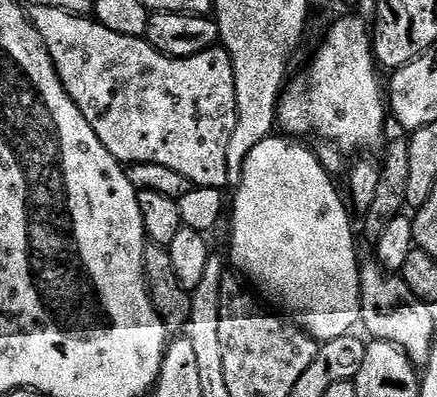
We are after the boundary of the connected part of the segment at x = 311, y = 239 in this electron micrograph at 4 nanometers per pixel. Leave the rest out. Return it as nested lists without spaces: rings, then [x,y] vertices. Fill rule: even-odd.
[[[272,135],[249,151],[241,183],[233,189],[235,202],[229,205],[231,261],[252,286],[256,285],[254,288],[260,294],[263,292],[273,304],[280,305],[294,324],[316,341],[326,343],[352,332],[354,325],[360,324],[361,257],[355,254],[355,233],[347,214],[348,202],[339,198],[339,189],[331,182],[334,181],[332,174],[321,167],[318,156],[303,145],[306,144],[283,135]]]

